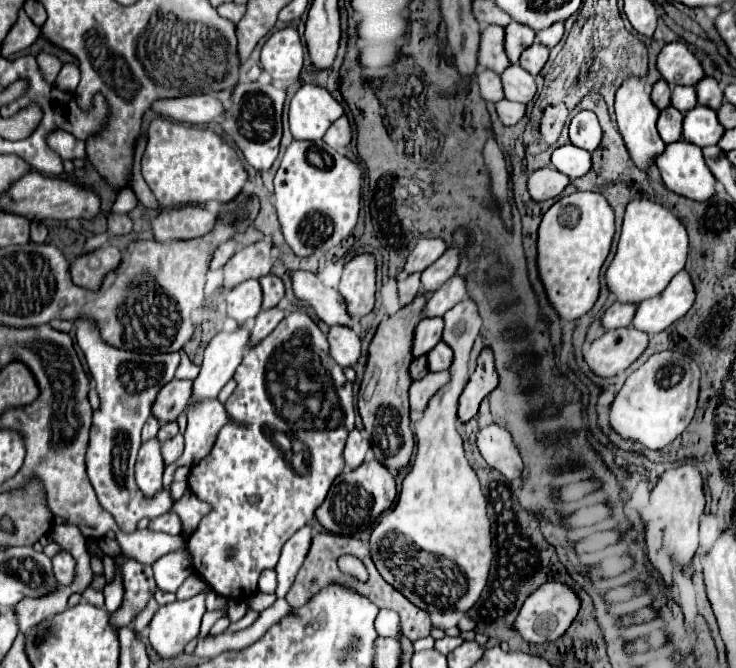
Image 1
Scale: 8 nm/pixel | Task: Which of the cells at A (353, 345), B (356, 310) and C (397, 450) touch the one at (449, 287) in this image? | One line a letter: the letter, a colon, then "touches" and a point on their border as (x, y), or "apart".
A: apart
B: apart
C: touches (425, 304)

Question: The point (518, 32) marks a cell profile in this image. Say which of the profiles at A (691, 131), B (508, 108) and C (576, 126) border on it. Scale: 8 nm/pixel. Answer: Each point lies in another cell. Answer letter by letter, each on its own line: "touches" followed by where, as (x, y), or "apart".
A: apart
B: apart
C: apart

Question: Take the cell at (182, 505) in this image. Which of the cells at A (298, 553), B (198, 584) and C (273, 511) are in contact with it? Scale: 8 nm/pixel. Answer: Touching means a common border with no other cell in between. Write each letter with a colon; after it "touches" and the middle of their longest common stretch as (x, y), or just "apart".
A: apart
B: apart
C: touches (204, 515)

